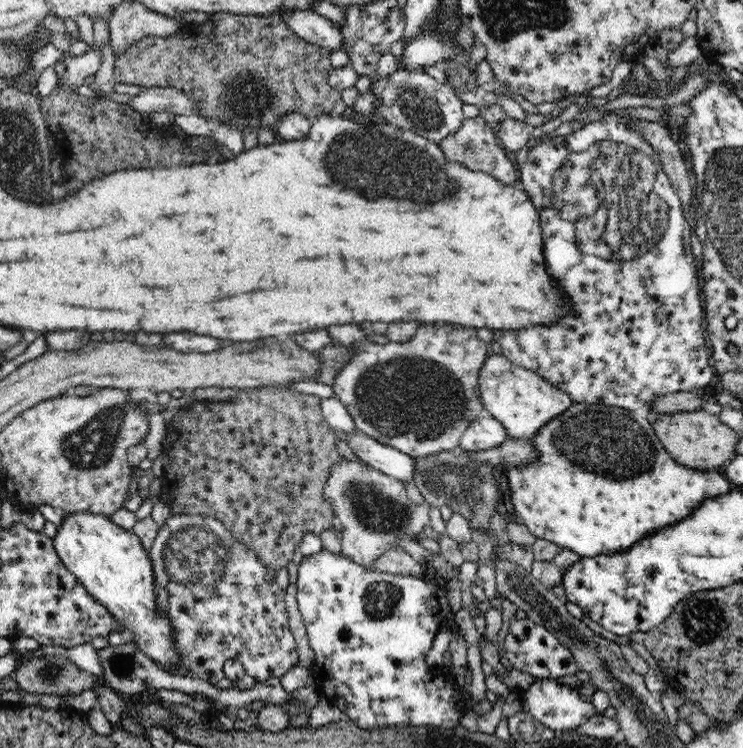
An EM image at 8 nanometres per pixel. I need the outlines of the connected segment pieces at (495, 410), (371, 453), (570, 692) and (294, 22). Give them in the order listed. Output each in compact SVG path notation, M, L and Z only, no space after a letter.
M502 354L491 355L484 361L478 382L483 408L502 423L510 437L516 439L531 439L546 421L552 420L573 403L570 395L552 386L544 377L510 362Z
M362 431L348 433L346 442L354 454L380 472L402 482L413 482L416 459Z
M536 678L533 684L521 694L521 710L529 712L530 716L533 716L553 732L572 731L597 714L592 701L586 699L584 695L580 695L578 688L571 688L556 681L556 679Z
M286 9L279 16L303 40L320 46L328 52L344 50L344 37L337 25L315 11Z

